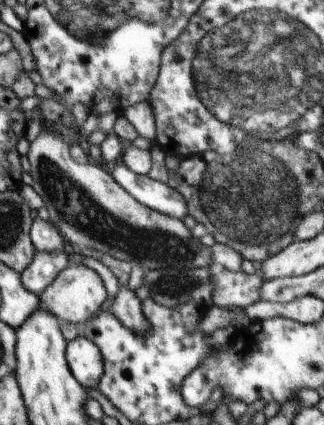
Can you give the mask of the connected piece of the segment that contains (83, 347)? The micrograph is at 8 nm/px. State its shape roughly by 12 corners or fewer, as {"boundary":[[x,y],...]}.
{"boundary":[[78,336],[65,354],[74,378],[97,387],[104,370],[99,348]]}

